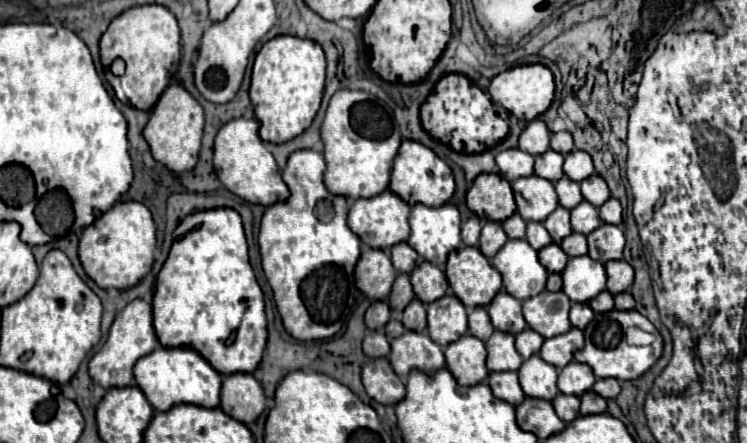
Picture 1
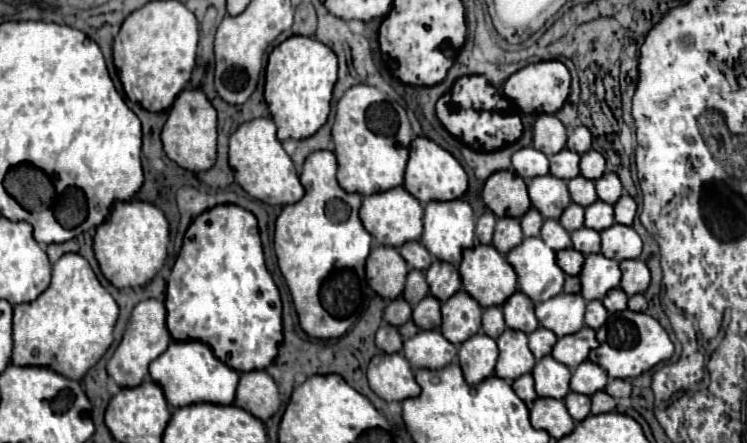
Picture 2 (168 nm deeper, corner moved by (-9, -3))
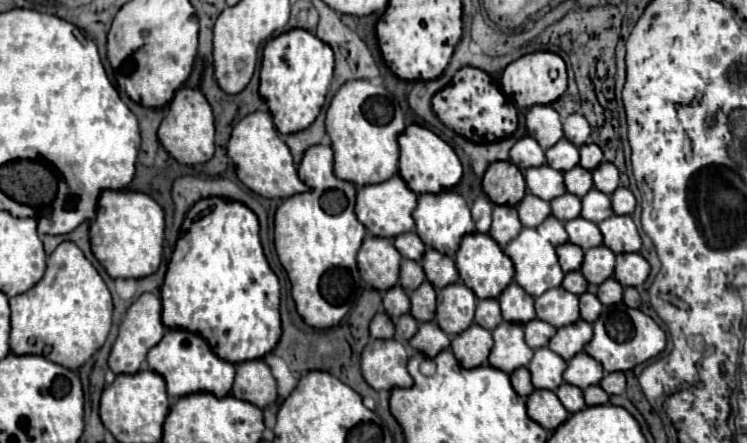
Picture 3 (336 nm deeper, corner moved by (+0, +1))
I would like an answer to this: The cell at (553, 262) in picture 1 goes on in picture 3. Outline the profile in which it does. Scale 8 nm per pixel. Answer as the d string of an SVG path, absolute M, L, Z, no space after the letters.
M565 243L565 245L559 245L557 247L557 255L559 255L559 261L561 261L561 269L565 273L569 271L577 271L581 267L581 261L583 261L583 249L573 245L573 243Z

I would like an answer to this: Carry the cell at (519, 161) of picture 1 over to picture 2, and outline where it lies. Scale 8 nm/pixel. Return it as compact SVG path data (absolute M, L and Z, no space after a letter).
M524 147L512 155L512 167L524 181L528 181L532 177L548 175L548 157L542 151Z

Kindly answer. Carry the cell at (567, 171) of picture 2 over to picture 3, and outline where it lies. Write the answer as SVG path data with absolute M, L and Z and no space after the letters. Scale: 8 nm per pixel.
M565 137L561 141L557 141L553 147L549 147L545 151L545 157L547 157L549 167L563 171L563 173L573 169L575 165L579 165L579 149Z

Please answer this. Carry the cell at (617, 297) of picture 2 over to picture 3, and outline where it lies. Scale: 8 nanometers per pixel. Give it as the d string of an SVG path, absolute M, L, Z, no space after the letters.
M609 277L609 281L603 281L597 289L595 289L599 301L603 305L617 305L623 299L623 287L617 283L617 279Z

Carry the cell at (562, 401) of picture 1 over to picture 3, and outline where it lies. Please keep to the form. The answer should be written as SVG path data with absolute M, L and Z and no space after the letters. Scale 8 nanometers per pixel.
M563 383L559 389L557 389L557 397L561 399L561 403L565 405L565 409L569 413L577 413L585 407L585 399L583 399L583 391L575 385L569 385L569 383Z

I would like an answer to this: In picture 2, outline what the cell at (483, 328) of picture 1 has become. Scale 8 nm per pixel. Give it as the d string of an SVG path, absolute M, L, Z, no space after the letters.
M488 307L488 309L484 309L482 331L488 337L498 339L504 329L506 329L506 325L504 325L504 317L502 317L502 307Z

